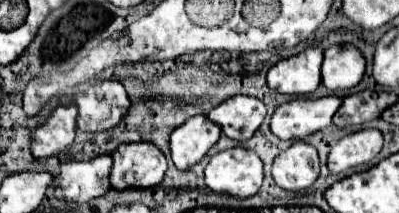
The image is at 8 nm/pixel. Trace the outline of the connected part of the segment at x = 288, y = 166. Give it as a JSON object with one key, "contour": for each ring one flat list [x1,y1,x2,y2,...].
{"contour":[[295,141,289,149,281,151,273,163,273,179,279,187,301,191,315,183,319,177,317,149,305,141]]}

